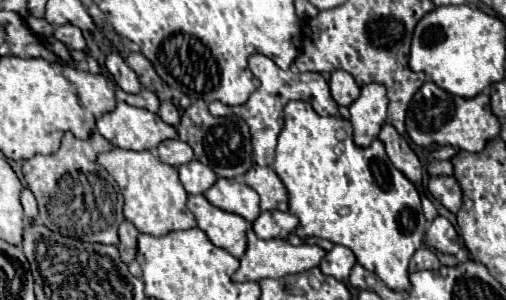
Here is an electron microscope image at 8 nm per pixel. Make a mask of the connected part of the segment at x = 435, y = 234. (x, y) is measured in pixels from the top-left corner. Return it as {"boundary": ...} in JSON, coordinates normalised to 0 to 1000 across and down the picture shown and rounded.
{"boundary":[[[864,720],[844,780],[840,780],[840,800],[852,827],[875,840],[875,847],[907,847],[911,840],[911,800],[907,800],[907,780],[899,773],[895,747],[875,727],[875,720]]]}

